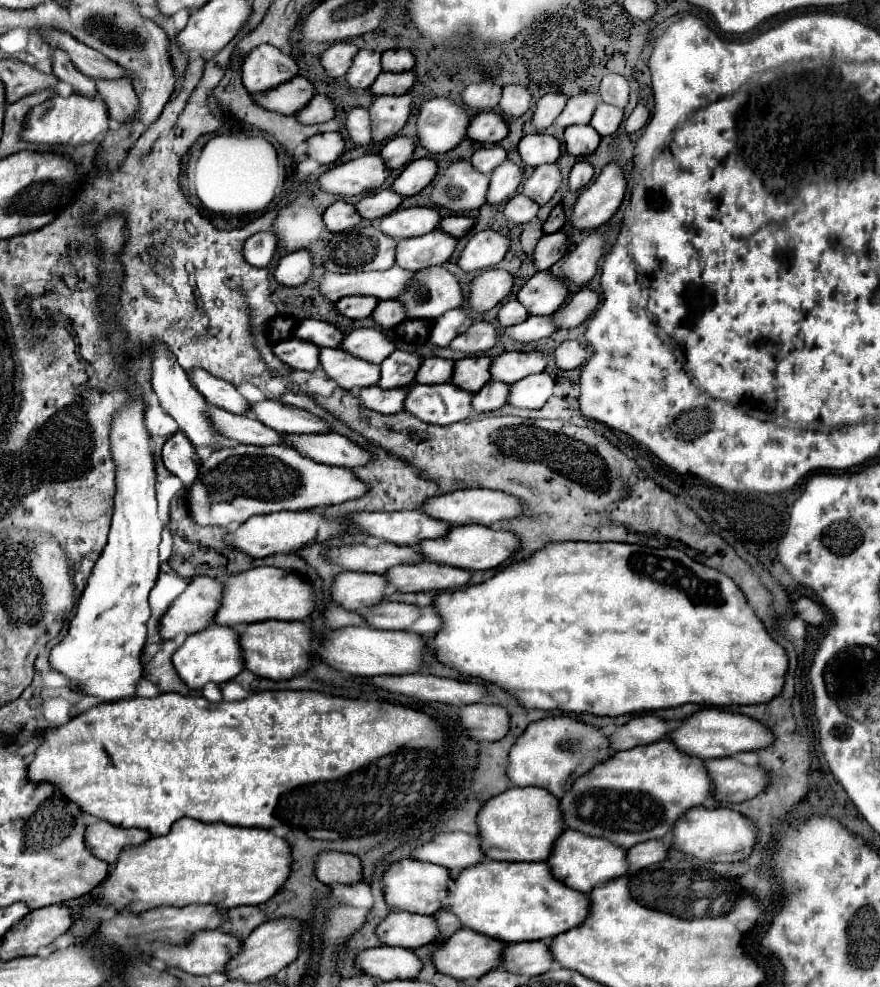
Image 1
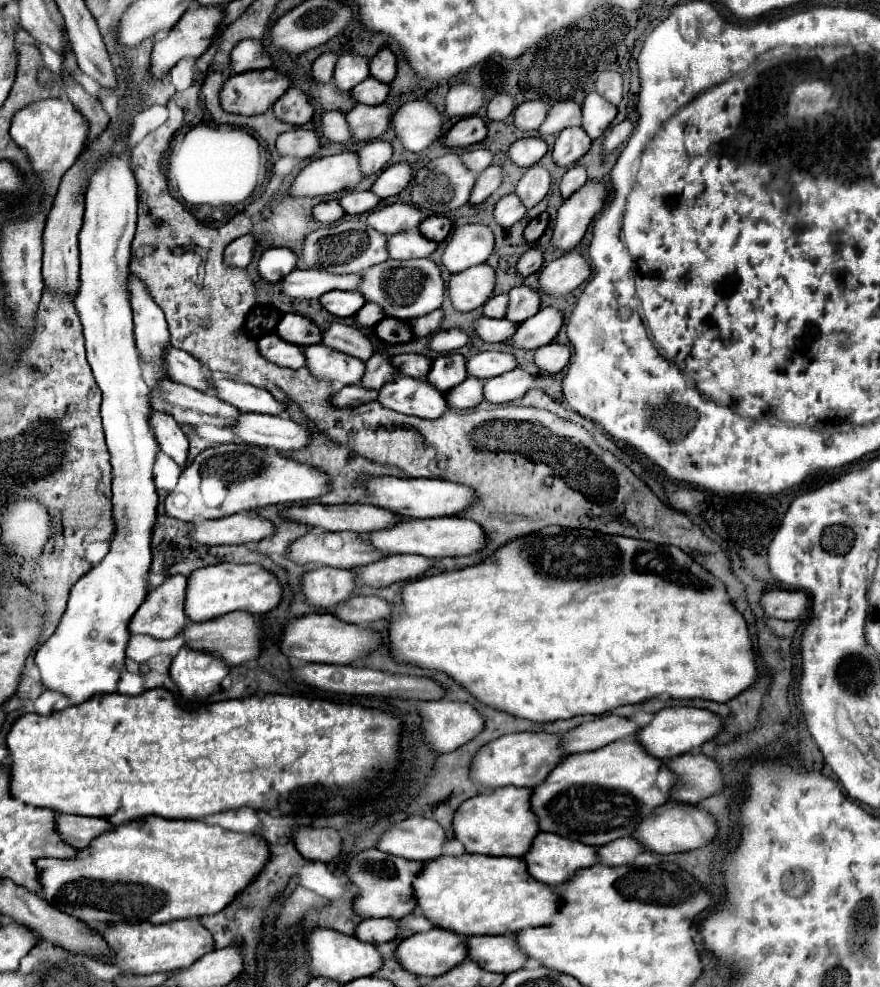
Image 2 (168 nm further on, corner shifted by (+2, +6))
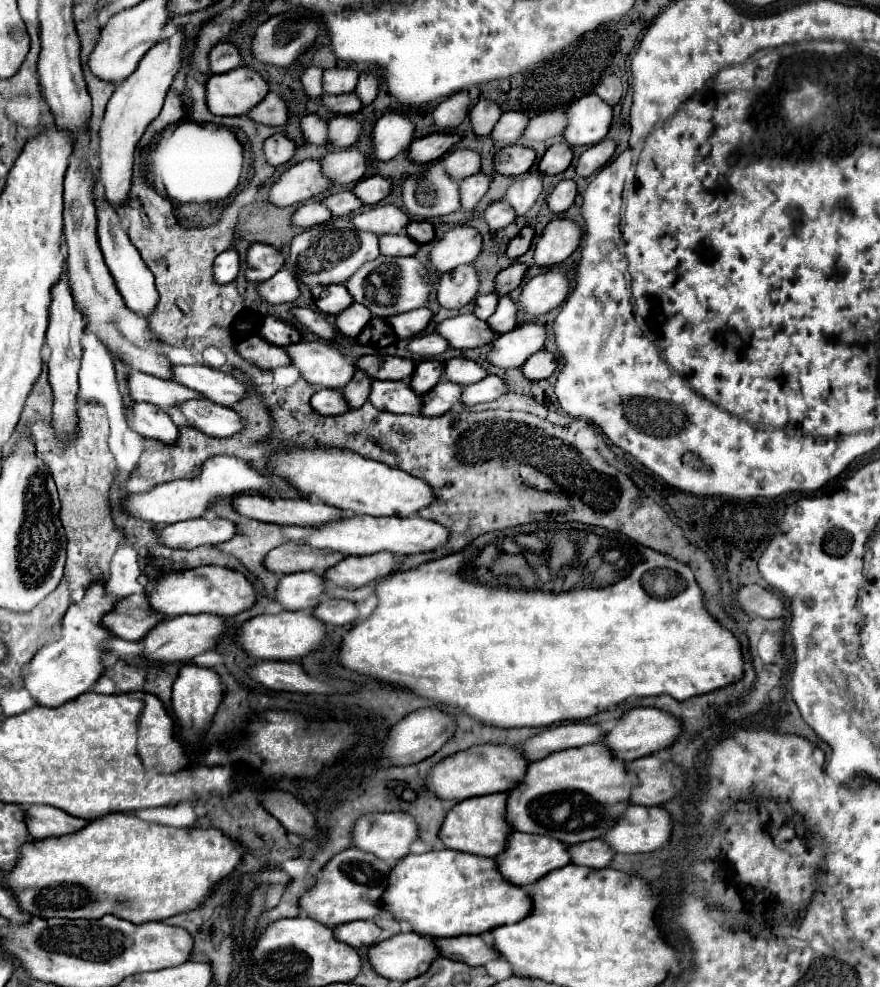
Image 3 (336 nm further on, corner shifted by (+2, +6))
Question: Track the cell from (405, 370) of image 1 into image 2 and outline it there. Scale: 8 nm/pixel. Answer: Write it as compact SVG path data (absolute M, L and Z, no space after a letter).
M376 353L366 361L366 373L362 377L362 385L366 389L382 389L382 385L392 381L392 377L400 377L400 375L396 373L396 369L392 369L390 357Z

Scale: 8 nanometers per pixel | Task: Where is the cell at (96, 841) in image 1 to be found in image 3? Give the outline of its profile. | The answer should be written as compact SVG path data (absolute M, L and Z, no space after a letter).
M28 805L28 807L24 807L24 817L26 817L26 825L28 825L28 835L32 839L68 835L86 825L84 819L72 817L50 805Z

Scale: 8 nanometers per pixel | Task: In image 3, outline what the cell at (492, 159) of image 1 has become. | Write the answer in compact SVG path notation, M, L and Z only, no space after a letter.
M452 149L444 157L444 165L454 181L462 181L480 171L480 155L472 149Z

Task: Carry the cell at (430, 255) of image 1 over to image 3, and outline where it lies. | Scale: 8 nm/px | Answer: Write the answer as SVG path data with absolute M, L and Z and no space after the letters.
M384 235L380 237L380 255L414 255L418 243L406 235Z

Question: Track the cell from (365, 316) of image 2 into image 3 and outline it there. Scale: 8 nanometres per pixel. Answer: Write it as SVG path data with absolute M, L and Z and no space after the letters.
M354 303L348 309L344 309L338 317L336 317L336 329L344 335L344 337L358 337L358 333L364 329L364 325L372 319L370 311L364 309L364 305Z

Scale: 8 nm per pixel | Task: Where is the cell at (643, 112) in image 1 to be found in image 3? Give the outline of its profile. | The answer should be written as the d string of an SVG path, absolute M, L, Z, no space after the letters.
M608 139L588 147L576 161L576 167L574 167L576 175L582 179L594 175L598 169L602 169L610 161L610 157L614 155L614 149L616 149L616 143Z

